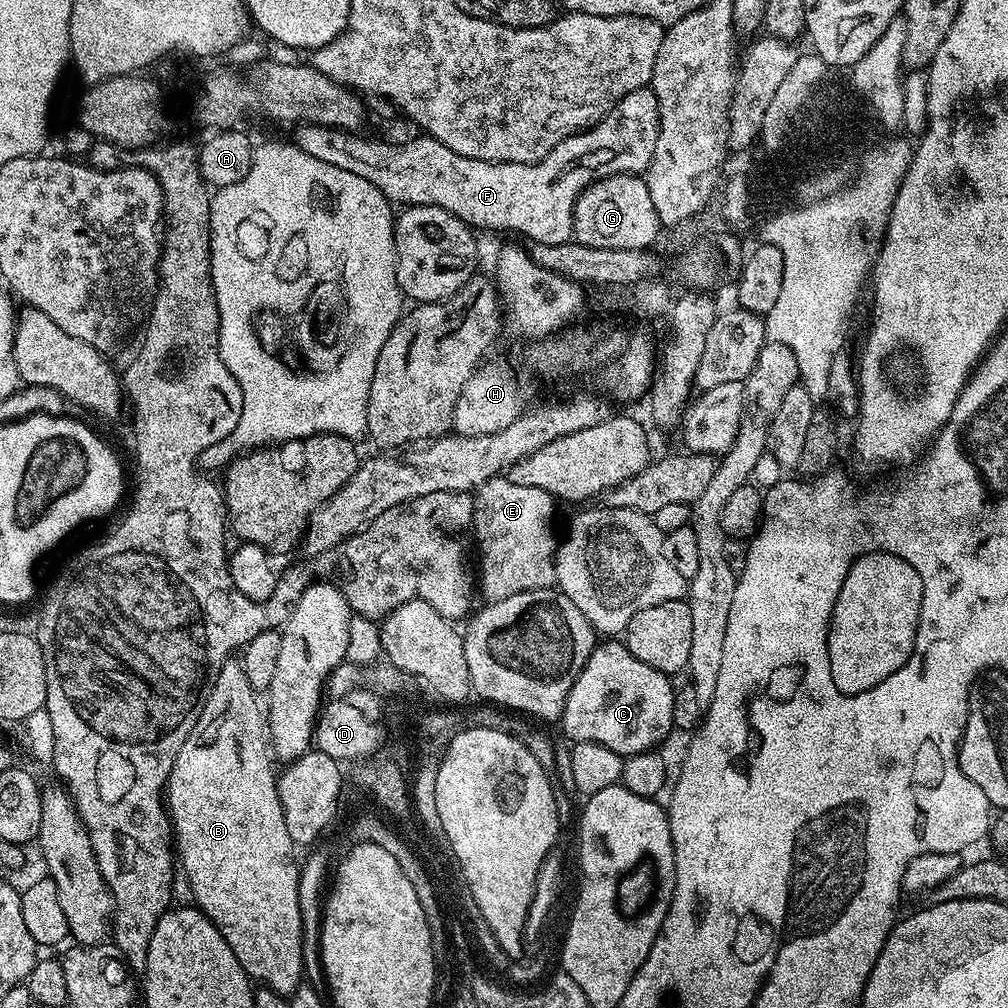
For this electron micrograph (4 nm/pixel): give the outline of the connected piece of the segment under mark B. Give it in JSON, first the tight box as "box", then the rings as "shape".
{"box":[166,659,305,998],"shape":[[[226,659],[218,670],[194,730],[190,730],[174,758],[166,785],[166,810],[174,827],[178,864],[184,867],[182,876],[189,882],[195,907],[226,938],[249,981],[288,998],[305,975],[304,930],[298,902],[301,865],[296,860],[297,845],[290,838],[290,830],[286,830],[276,785],[278,772],[272,769],[274,756],[266,735],[266,716],[261,701],[256,701],[258,693],[246,678],[243,663],[234,659]]]}

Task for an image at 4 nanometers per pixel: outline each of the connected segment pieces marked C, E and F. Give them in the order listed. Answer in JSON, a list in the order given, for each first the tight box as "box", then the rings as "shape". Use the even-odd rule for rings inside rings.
[{"box":[562,638,674,756],"shape":[[[608,638],[603,642],[597,643],[596,649],[590,654],[590,658],[582,666],[582,670],[578,674],[578,678],[574,682],[574,686],[570,686],[570,694],[566,698],[566,706],[562,717],[562,725],[564,724],[564,732],[569,736],[569,741],[579,742],[598,742],[602,746],[607,746],[609,750],[614,750],[619,756],[633,756],[639,752],[653,751],[668,736],[668,731],[673,731],[674,725],[672,715],[674,714],[674,684],[671,684],[669,677],[665,673],[654,670],[654,666],[646,666],[646,662],[638,662],[638,658],[634,658],[634,654],[630,654],[627,644],[616,638]]]},{"box":[472,474,558,602],"shape":[[[501,474],[490,478],[481,488],[475,489],[476,510],[472,515],[474,544],[480,547],[478,556],[478,592],[491,602],[510,598],[510,594],[522,594],[526,590],[550,588],[556,584],[556,549],[558,535],[552,529],[552,519],[556,516],[557,501],[546,490],[534,486],[518,486],[510,482],[507,475]]]},{"box":[295,87,660,244],"shape":[[[651,87],[634,90],[618,101],[593,128],[576,132],[570,138],[558,142],[558,146],[554,146],[550,154],[533,164],[491,164],[489,160],[466,158],[454,154],[450,146],[442,146],[442,142],[427,134],[420,134],[417,140],[408,140],[400,145],[386,144],[382,140],[367,140],[364,134],[344,132],[340,128],[327,128],[317,124],[301,124],[295,132],[296,147],[310,154],[310,158],[318,158],[318,162],[326,162],[330,166],[338,166],[338,170],[350,170],[350,174],[366,178],[393,205],[438,206],[454,214],[473,230],[493,228],[496,232],[517,232],[532,244],[567,244],[574,236],[572,211],[576,200],[592,181],[623,172],[647,173],[660,133],[660,111],[658,98],[652,93]]]}]

